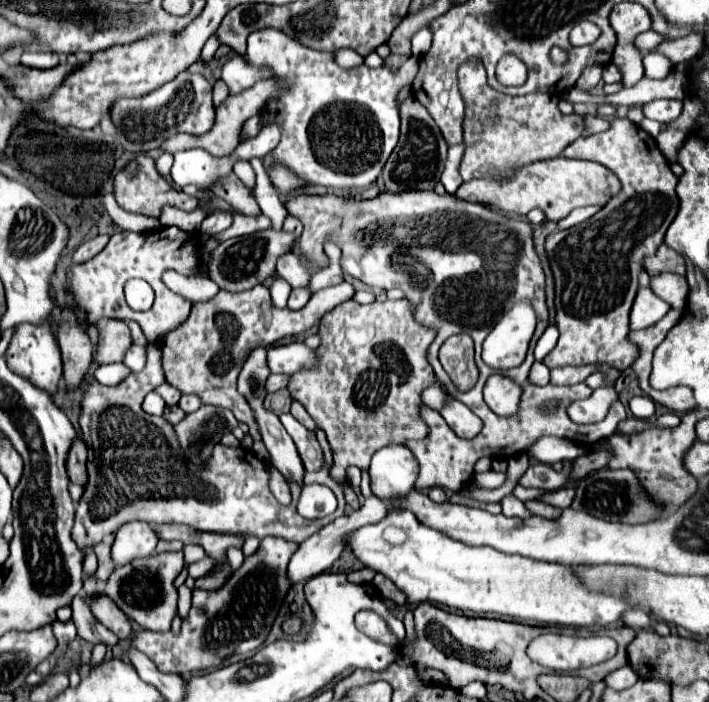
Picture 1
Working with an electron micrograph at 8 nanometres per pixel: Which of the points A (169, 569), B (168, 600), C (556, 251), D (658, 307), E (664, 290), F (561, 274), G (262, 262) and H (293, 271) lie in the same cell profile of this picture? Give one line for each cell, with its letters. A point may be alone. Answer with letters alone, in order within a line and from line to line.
A B
C F
D
E
G
H

